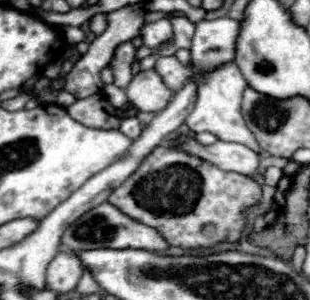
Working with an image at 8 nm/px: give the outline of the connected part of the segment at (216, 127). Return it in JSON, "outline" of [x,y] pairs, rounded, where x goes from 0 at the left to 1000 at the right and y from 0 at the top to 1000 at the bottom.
{"outline":[[[755,207],[710,220],[703,233],[684,233],[677,247],[658,247],[639,260],[639,340],[632,360],[619,367],[619,380],[600,393],[600,413],[619,440],[684,440],[703,467],[723,473],[768,473],[787,487],[806,487],[806,500],[819,500],[826,513],[839,513],[839,487],[819,460],[819,447],[806,447],[781,373],[774,373],[774,340],[781,340],[781,307],[794,293],[794,267],[781,260],[781,240],[768,233],[768,220]]]}

